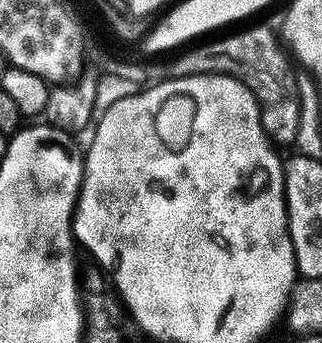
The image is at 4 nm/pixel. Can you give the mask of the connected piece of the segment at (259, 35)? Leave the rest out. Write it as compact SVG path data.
M246 27L243 31L236 32L235 35L226 35L223 39L218 39L215 43L200 48L190 59L189 70L200 75L230 75L233 79L240 80L249 91L254 92L254 97L262 109L262 124L267 137L275 144L290 143L290 145L294 145L298 141L298 130L302 120L300 82L298 83L289 61L286 60L285 53L282 52L283 44L280 42L279 36L275 32L274 35L266 27Z

